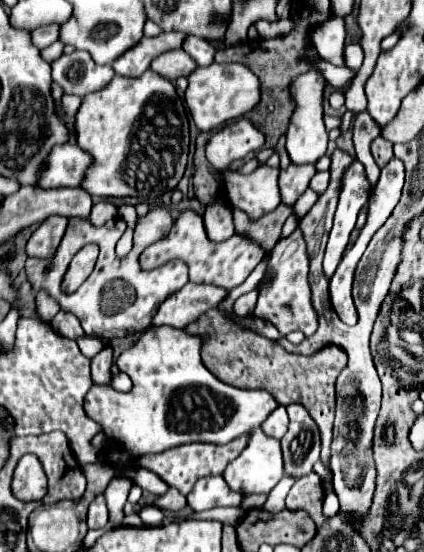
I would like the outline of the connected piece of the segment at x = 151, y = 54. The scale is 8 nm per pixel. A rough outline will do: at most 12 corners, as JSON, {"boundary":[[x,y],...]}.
{"boundary":[[185,33],[143,37],[135,49],[121,55],[117,75],[139,77],[161,53],[179,49]]}

